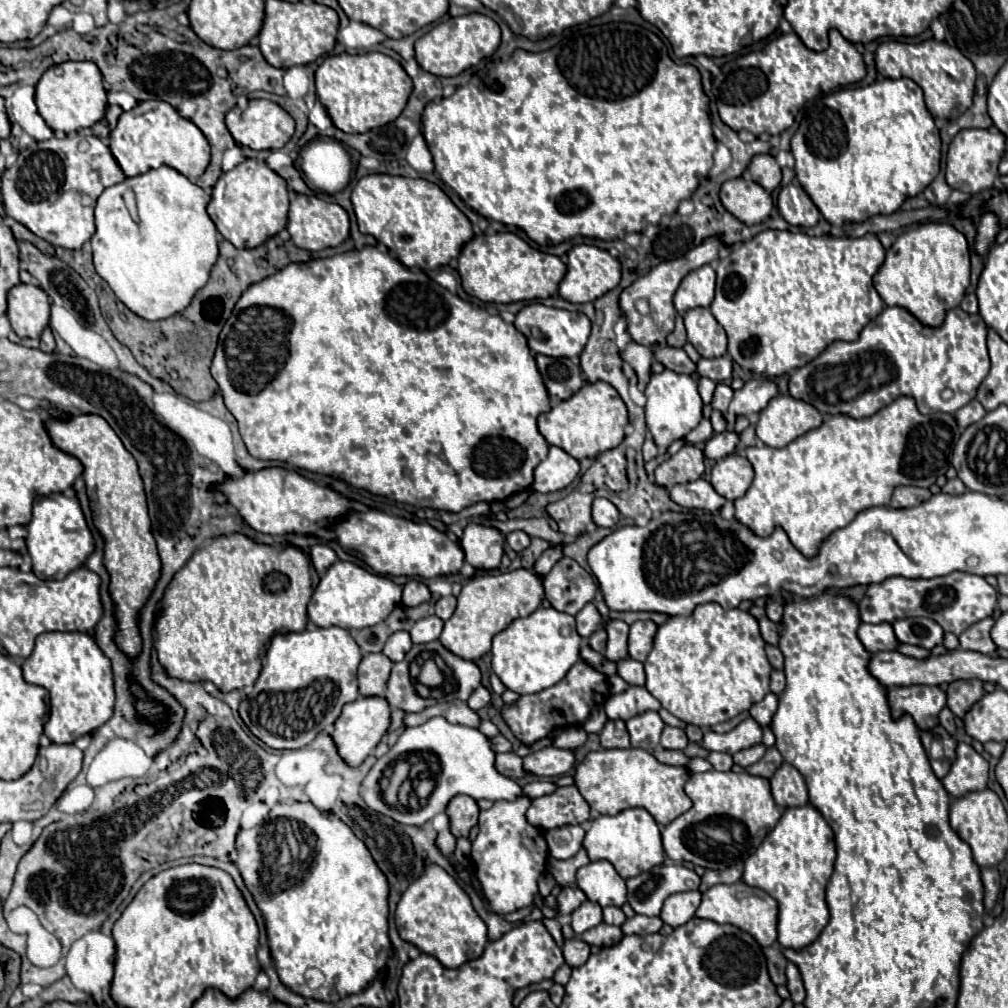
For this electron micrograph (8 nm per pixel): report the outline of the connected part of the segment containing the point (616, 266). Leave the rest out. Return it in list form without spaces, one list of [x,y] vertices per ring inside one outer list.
[[[581,244],[581,246],[571,248],[567,256],[569,256],[567,274],[565,274],[565,278],[563,278],[561,286],[559,286],[559,292],[567,302],[575,302],[575,304],[593,302],[599,296],[603,296],[609,290],[613,290],[621,280],[621,264],[607,250],[601,250],[597,246]]]

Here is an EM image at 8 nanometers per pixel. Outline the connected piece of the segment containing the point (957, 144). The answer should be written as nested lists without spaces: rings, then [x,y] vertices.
[[[971,128],[971,130],[961,130],[949,144],[947,152],[947,184],[955,190],[967,192],[967,194],[981,194],[989,190],[995,182],[997,174],[997,164],[1005,152],[1005,136],[993,134],[989,130],[981,128]]]

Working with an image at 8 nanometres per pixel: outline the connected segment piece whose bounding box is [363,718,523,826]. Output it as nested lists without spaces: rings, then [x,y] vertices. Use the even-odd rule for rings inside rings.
[[[431,718],[429,722],[425,722],[417,728],[405,728],[403,734],[397,738],[397,742],[389,748],[389,752],[373,764],[373,768],[369,770],[369,774],[363,780],[363,788],[365,788],[363,800],[371,810],[377,810],[377,812],[401,822],[401,824],[413,824],[413,826],[421,826],[427,820],[431,820],[435,814],[445,812],[447,802],[457,794],[467,794],[475,800],[487,798],[491,802],[513,800],[513,798],[523,796],[523,790],[517,782],[513,782],[507,776],[501,776],[495,770],[495,752],[491,750],[487,736],[483,736],[477,728],[469,728],[469,726],[461,726],[461,724],[449,724],[443,718]],[[401,756],[407,756],[409,760],[413,758],[411,760],[413,764],[423,762],[421,772],[427,772],[427,770],[433,772],[435,790],[431,792],[427,804],[421,810],[397,810],[397,808],[391,808],[383,800],[381,778],[383,778],[385,770],[389,766],[393,766],[393,762]]]

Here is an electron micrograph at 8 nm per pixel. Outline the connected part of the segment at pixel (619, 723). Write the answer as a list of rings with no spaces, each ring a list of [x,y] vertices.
[[[607,720],[599,738],[601,738],[603,748],[629,748],[631,746],[629,732],[623,720]]]

